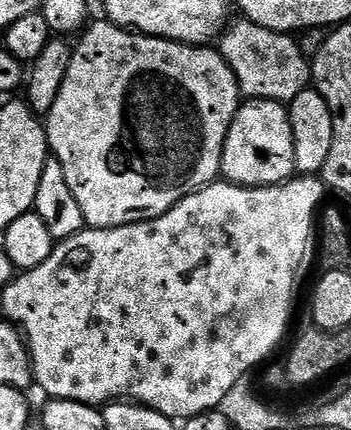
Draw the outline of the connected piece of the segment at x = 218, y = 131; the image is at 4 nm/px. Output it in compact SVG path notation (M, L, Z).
M110 21L102 22L92 22L78 36L79 44L77 42L74 44L69 61L69 73L65 73L65 81L61 81L61 93L57 93L57 101L53 101L53 109L45 117L45 126L50 154L57 161L61 161L61 169L65 169L65 181L69 181L73 197L77 197L77 205L81 205L84 224L88 228L109 229L161 217L186 195L192 195L194 191L220 178L219 166L225 137L229 133L233 117L239 112L241 96L237 77L218 50L207 45L191 46L188 43L158 39L151 35L136 33L131 29L124 29Z

